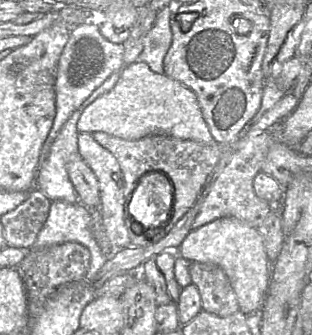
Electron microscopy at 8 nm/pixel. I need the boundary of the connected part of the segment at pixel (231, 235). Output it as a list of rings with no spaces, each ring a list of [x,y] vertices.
[[[234,217],[216,219],[193,229],[180,245],[179,255],[189,262],[206,262],[219,266],[231,283],[239,311],[245,315],[261,311],[270,282],[272,263],[256,227]]]

